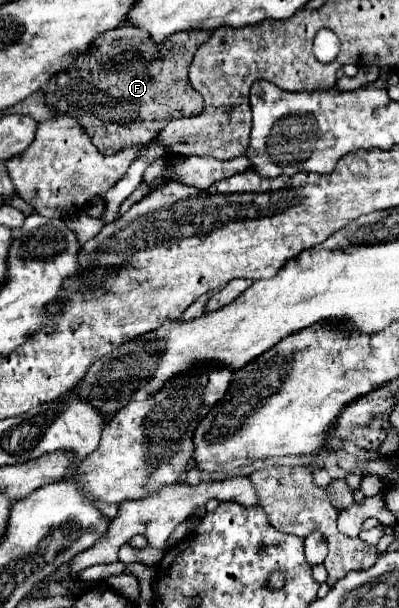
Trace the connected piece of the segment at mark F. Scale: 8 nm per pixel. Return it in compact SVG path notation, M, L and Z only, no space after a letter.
M120 26L96 36L94 44L82 52L74 68L54 74L44 90L44 102L54 116L74 116L84 126L92 144L106 156L118 154L130 146L142 146L156 136L170 120L200 114L204 108L202 96L190 88L188 68L198 46L210 38L210 32L178 32L164 44L156 46L144 30Z

